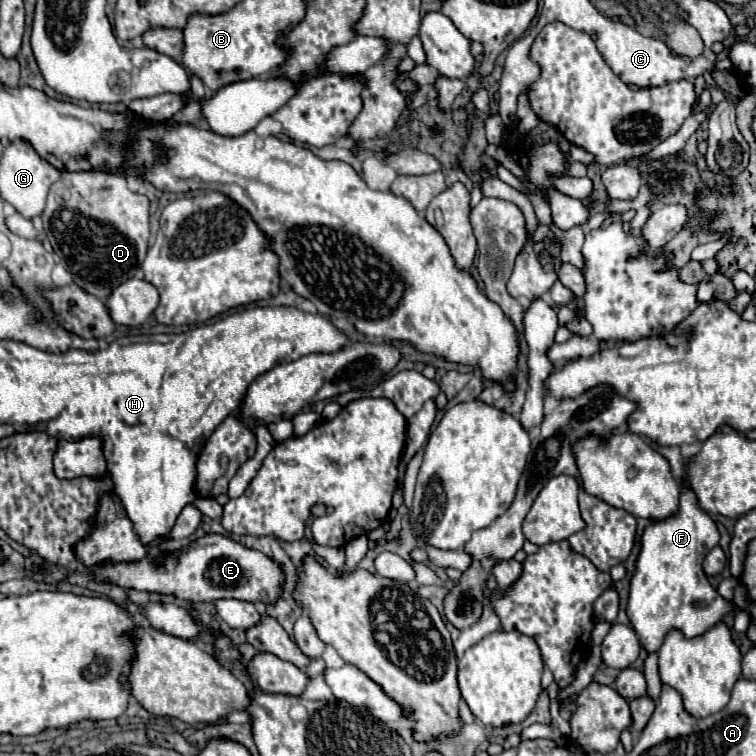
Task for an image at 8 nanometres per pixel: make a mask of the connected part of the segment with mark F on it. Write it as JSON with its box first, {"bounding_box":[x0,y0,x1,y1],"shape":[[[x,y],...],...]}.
{"bounding_box":[626,487,734,653],"shape":[[[686,487],[682,489],[678,513],[646,527],[626,607],[628,619],[646,653],[656,653],[672,629],[682,631],[688,639],[700,637],[734,611],[734,605],[718,595],[702,571],[702,561],[718,545],[718,539],[716,523],[698,507],[696,495]]]}

